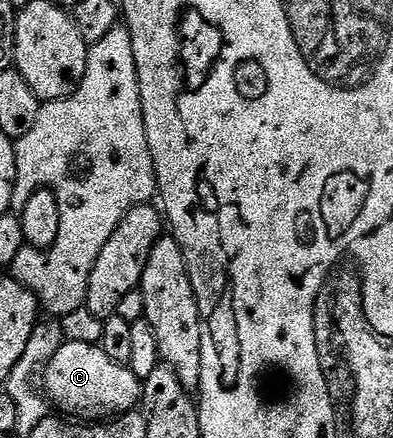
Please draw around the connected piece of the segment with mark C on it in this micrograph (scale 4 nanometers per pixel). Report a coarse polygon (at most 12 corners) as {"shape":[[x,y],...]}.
{"shape":[[68,341],[43,388],[66,417],[105,422],[143,381],[96,344]]}

